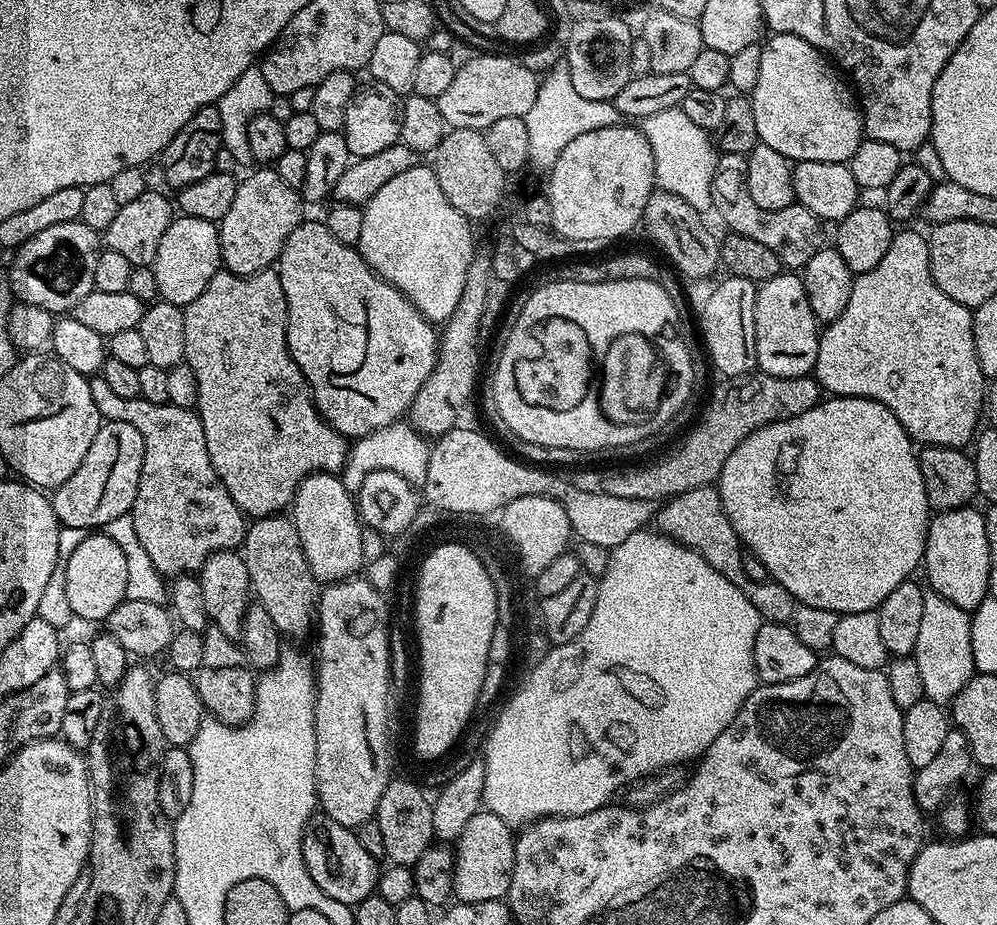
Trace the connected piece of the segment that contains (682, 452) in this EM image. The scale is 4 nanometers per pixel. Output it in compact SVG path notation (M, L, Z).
M759 370L730 376L719 381L708 405L703 405L698 419L687 429L684 441L673 452L652 460L649 464L636 464L633 468L620 468L605 478L602 491L618 498L642 498L657 502L667 501L686 490L712 486L719 481L726 458L754 430L765 428L786 418L806 414L822 399L822 389L811 375L798 378L774 378Z

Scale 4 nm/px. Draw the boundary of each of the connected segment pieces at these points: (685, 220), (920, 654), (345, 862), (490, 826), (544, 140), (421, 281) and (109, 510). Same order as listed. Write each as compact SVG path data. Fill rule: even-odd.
M656 190L646 202L642 228L648 231L649 238L668 255L667 263L681 277L689 276L692 280L704 280L715 268L721 267L721 245L717 238L715 240L712 237L712 232L704 225L704 220L705 217L695 212L686 202L682 202L678 194Z
M931 590L925 593L913 657L921 671L924 695L936 704L949 705L975 675L971 629L971 615L967 609L954 606Z
M323 814L310 817L308 825L304 827L302 858L306 862L306 870L310 870L310 878L314 878L318 887L338 902L355 906L377 891L381 865L362 846L357 833L334 822L334 818Z
M481 810L466 822L459 840L455 841L456 865L452 895L461 904L481 904L491 900L504 900L508 894L514 870L516 841L513 829L498 814Z
M560 59L549 72L543 73L538 86L538 98L534 98L534 106L524 115L526 130L530 137L529 165L537 168L541 174L547 173L556 165L556 160L574 138L581 134L590 134L590 130L602 130L621 123L622 117L615 103L610 100L591 100L582 98L578 90L574 90L574 82L570 82L570 66L567 59Z
M417 166L390 178L363 205L362 238L358 251L364 261L393 284L419 312L433 322L446 322L462 298L466 270L474 255L473 225L446 202L431 167Z
M109 420L101 423L98 434L94 434L94 442L90 442L90 450L86 450L86 458L82 458L82 466L62 482L51 493L52 509L56 519L66 528L83 528L85 530L100 530L105 524L114 522L114 518L122 518L131 513L134 498L138 494L138 478L142 474L142 434L130 426L130 422Z

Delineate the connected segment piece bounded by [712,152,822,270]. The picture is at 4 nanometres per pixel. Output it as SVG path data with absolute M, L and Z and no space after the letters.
M729 152L717 155L712 183L712 207L715 215L718 214L724 219L725 229L729 233L754 238L755 241L762 242L767 249L774 250L785 269L803 269L804 264L810 262L810 258L814 258L816 251L822 247L821 220L797 203L782 210L762 210L762 206L756 205L754 198L750 198L750 190L746 190L747 165L744 156Z

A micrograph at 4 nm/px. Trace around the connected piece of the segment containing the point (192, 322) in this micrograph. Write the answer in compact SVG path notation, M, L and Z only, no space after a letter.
M221 270L210 278L210 286L194 298L194 302L183 305L184 321L186 322L186 350L184 351L184 363L194 370L198 378L198 402L195 411L200 414L202 422L202 434L206 434L206 450L210 450L210 462L218 474L218 478L226 486L230 498L240 507L241 512L248 518L262 516L275 516L283 513L291 505L296 497L300 483L312 472L339 473L348 461L350 444L346 437L327 424L320 416L320 411L312 401L312 388L302 370L297 366L286 342L286 330L288 329L288 307L286 306L286 294L282 294L282 282L279 271L265 270L255 272L252 276L239 276L227 270Z

